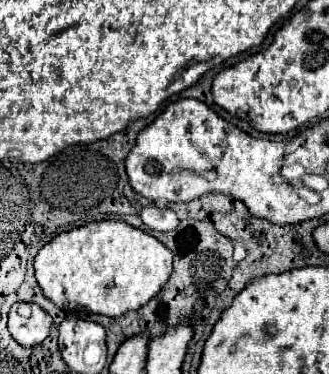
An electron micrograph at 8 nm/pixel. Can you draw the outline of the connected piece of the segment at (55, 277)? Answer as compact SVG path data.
M103 220L91 222L61 236L55 236L49 244L45 244L35 256L35 278L43 290L43 296L53 302L57 308L65 308L65 304L75 304L79 308L87 308L91 314L103 314L111 318L119 318L129 310L139 310L145 306L169 280L173 272L173 254L151 234L133 228L125 222Z

